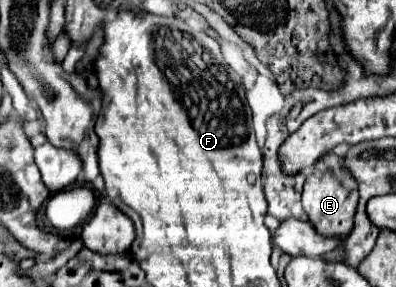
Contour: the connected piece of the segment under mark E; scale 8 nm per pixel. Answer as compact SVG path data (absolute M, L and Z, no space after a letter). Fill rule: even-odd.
M336 153L322 155L314 163L314 169L316 171L310 173L304 183L304 193L302 193L304 211L308 213L312 225L316 227L316 231L320 235L336 237L344 243L344 239L348 237L348 233L352 231L352 225L354 225L354 213L358 207L358 181L350 173L350 169L346 169L344 157L340 157Z

